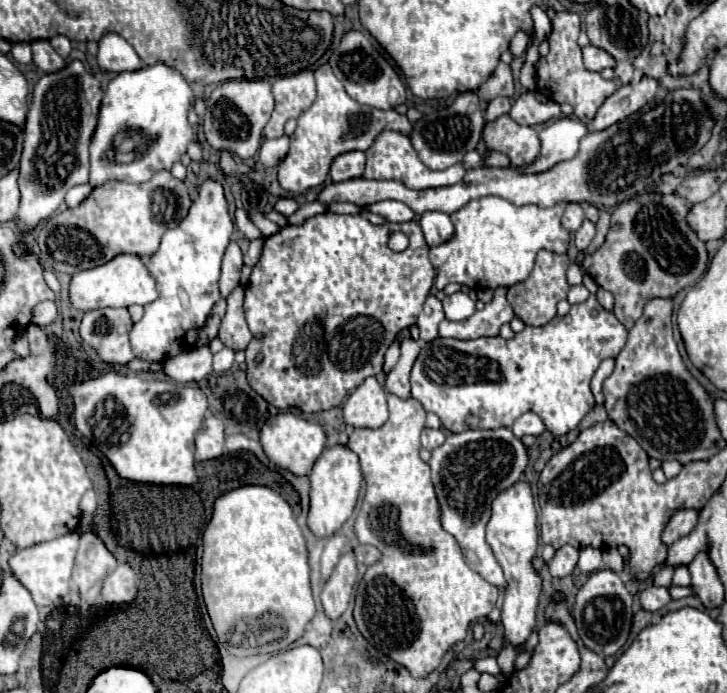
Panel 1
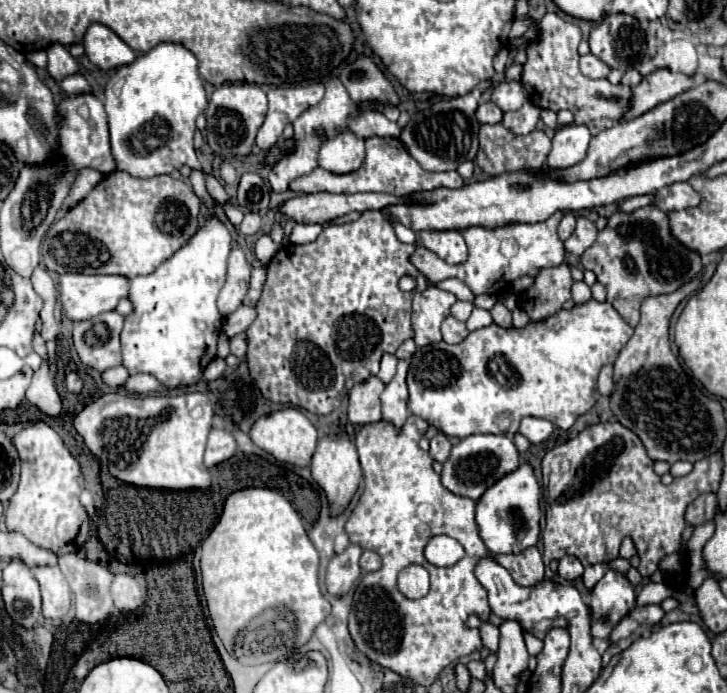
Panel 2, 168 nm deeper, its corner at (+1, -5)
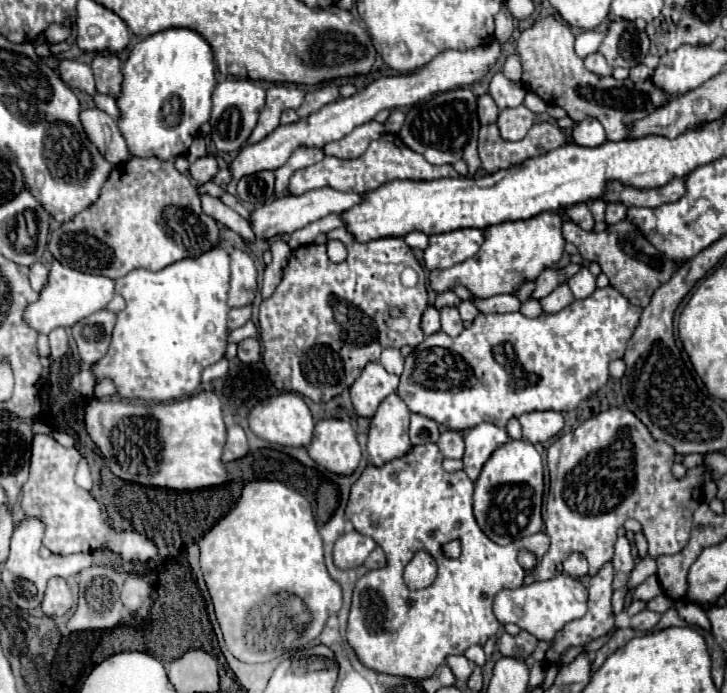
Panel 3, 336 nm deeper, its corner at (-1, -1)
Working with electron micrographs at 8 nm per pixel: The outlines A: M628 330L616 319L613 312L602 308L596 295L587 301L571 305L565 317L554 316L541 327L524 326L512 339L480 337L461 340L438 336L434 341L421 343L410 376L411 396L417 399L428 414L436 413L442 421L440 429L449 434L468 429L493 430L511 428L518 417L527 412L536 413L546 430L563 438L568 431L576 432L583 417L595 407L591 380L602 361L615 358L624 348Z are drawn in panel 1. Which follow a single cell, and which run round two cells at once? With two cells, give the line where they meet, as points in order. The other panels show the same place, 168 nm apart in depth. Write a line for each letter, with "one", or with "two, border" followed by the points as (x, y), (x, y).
A: one

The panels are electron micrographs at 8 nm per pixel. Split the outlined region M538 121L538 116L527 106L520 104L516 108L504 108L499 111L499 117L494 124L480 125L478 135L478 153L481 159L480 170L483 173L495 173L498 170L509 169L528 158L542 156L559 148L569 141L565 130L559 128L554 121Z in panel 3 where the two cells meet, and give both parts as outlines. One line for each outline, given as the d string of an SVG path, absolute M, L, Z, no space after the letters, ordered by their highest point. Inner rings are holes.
M520 104L516 108L504 108L499 111L496 126L501 138L510 141L519 141L525 138L531 126L538 121L538 116L527 106Z
M537 121L533 126L531 126L525 138L519 141L504 140L501 138L496 123L480 125L479 135L478 135L478 153L481 159L480 170L483 173L495 173L498 170L509 169L509 166L517 165L528 158L533 158L537 156L542 156L542 154L547 154L547 152L559 148L569 141L569 136L565 130L559 128L554 121L547 122Z

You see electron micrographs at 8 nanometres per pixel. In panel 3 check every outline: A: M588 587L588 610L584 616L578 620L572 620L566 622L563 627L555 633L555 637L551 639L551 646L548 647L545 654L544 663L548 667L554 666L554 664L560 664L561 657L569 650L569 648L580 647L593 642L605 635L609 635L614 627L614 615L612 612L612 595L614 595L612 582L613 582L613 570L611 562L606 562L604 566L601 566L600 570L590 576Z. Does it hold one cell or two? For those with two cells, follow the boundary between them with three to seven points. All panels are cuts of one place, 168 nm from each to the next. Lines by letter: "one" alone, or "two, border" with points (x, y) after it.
A: one

